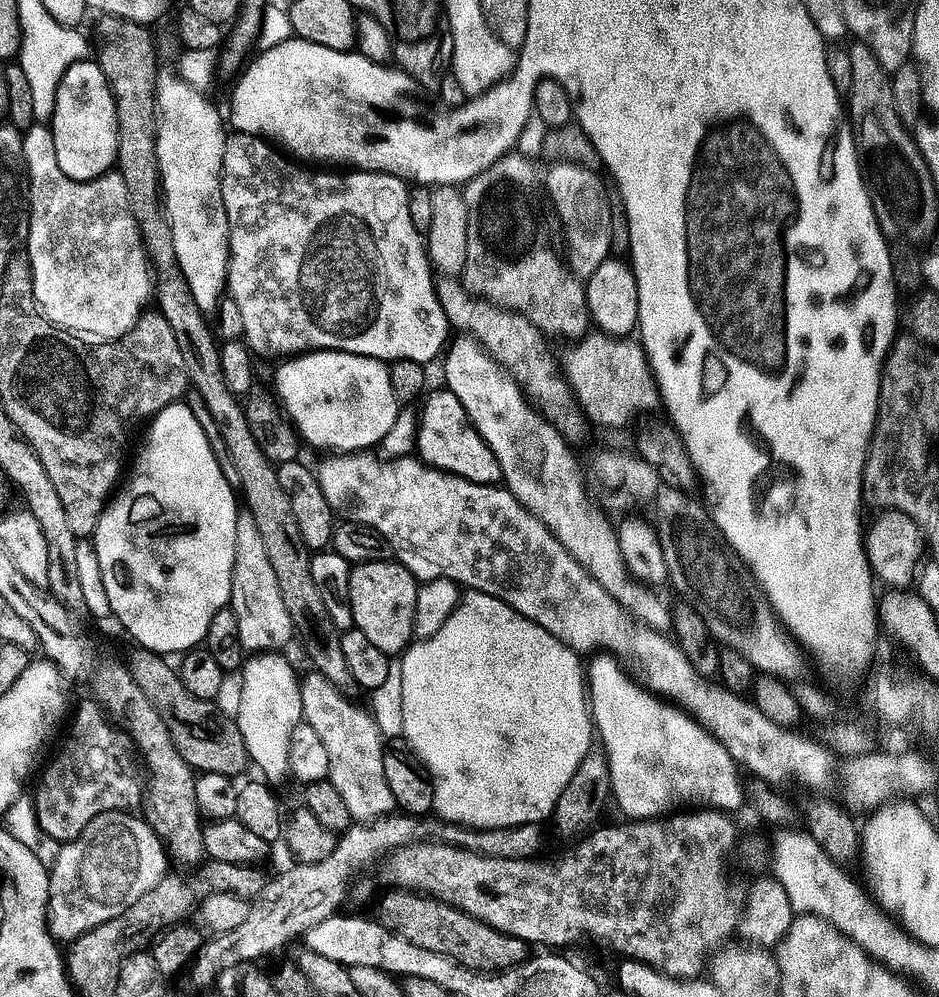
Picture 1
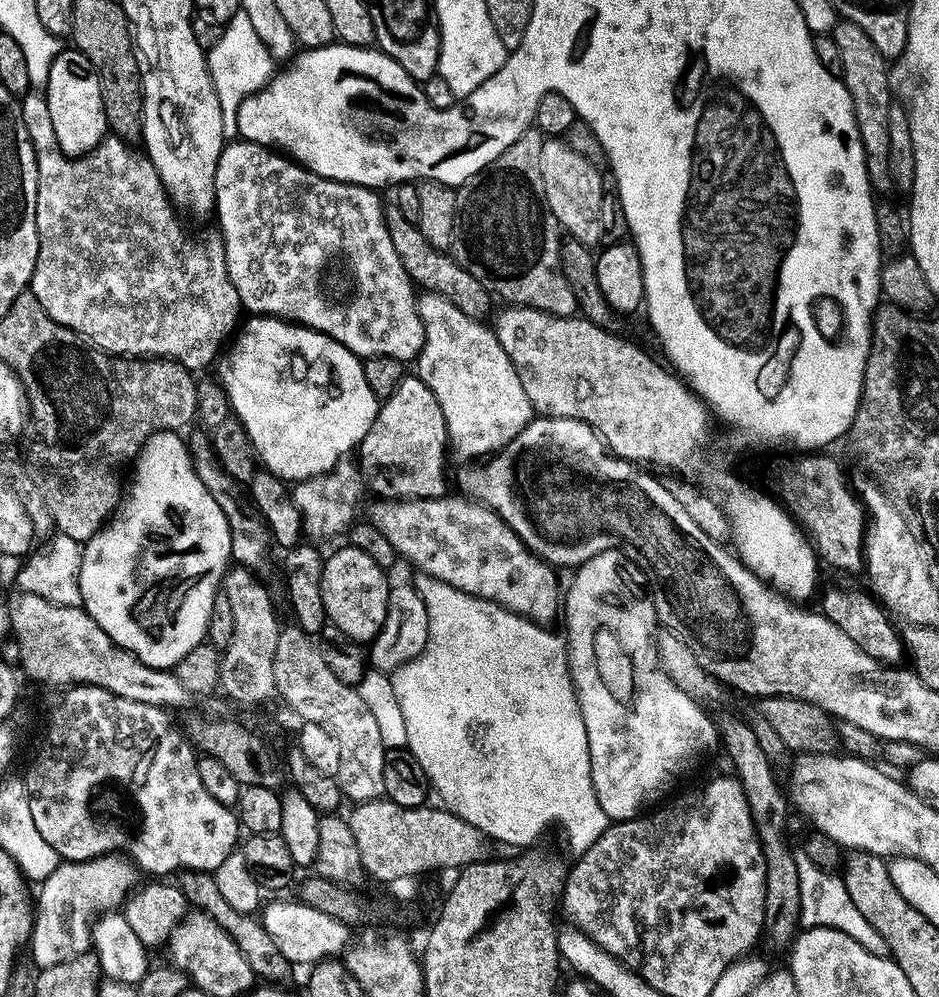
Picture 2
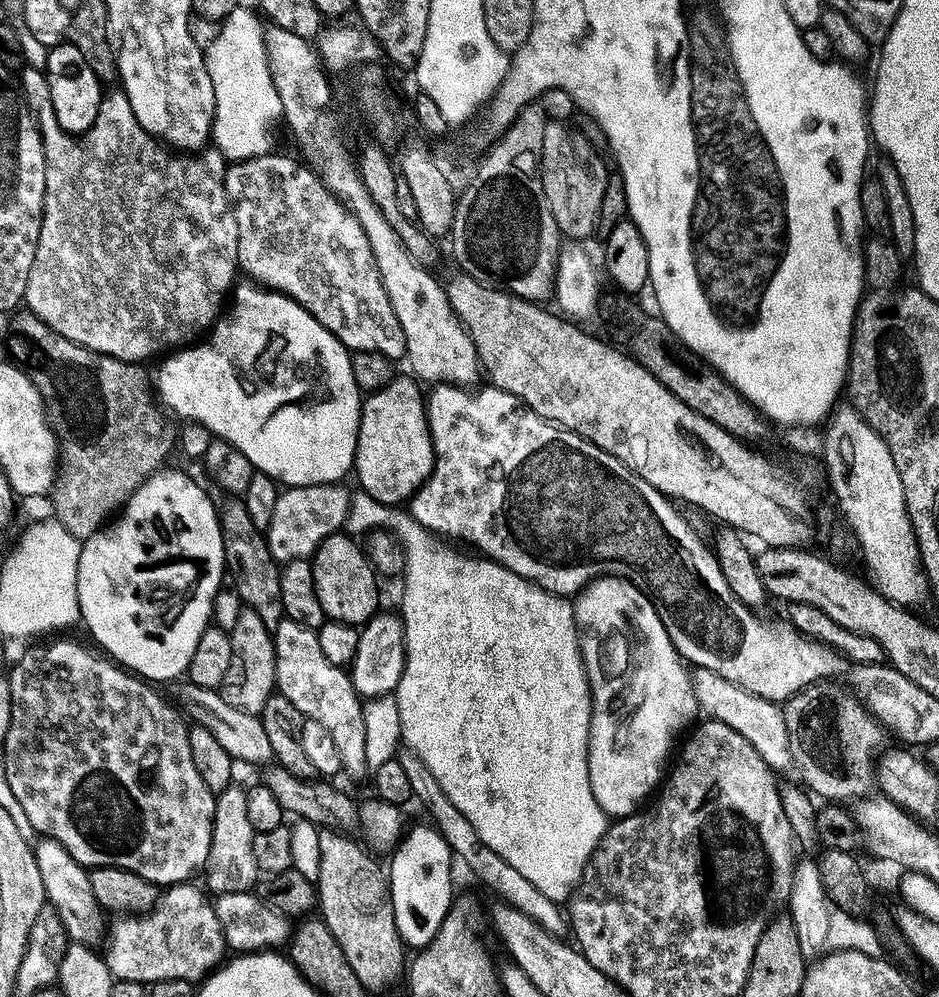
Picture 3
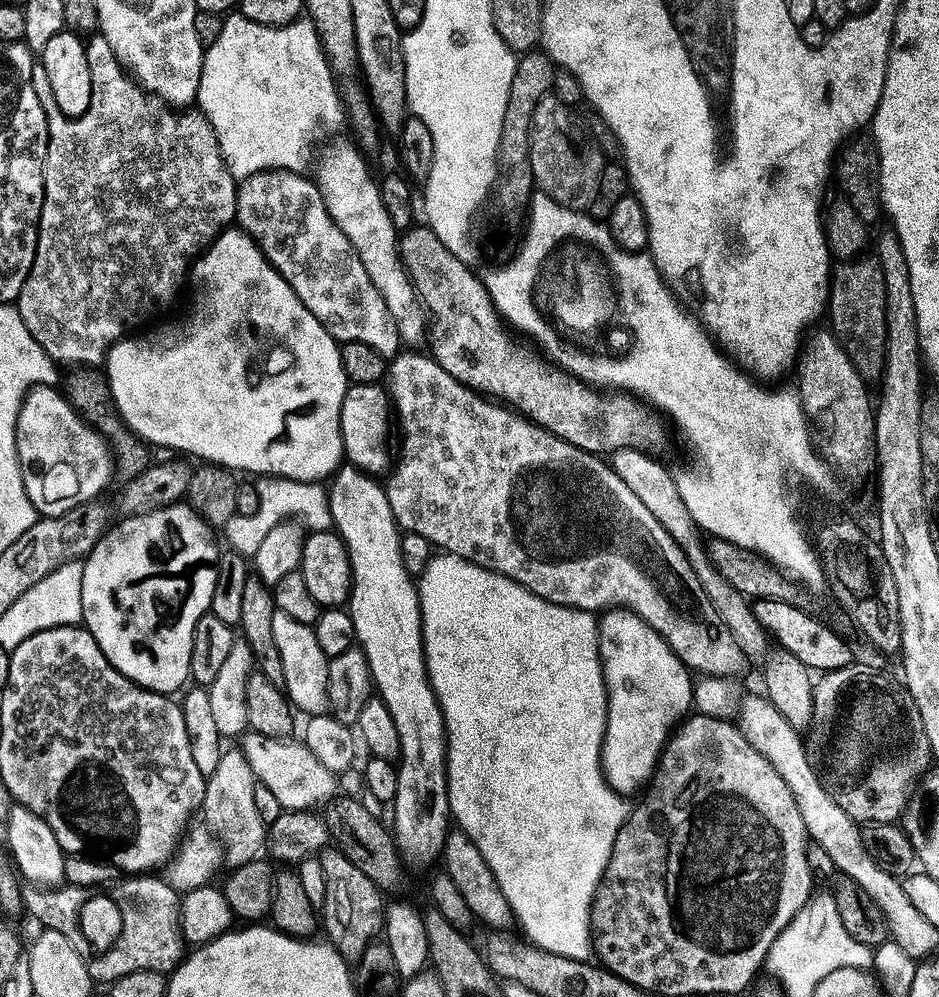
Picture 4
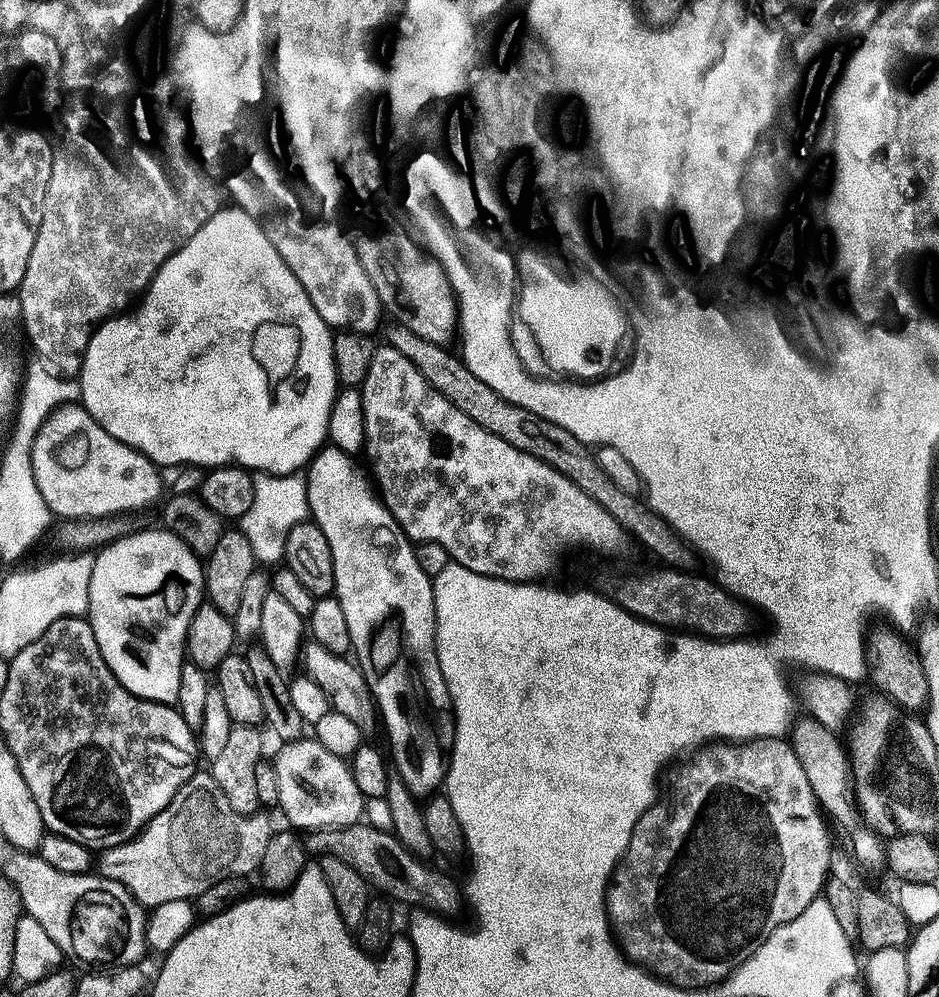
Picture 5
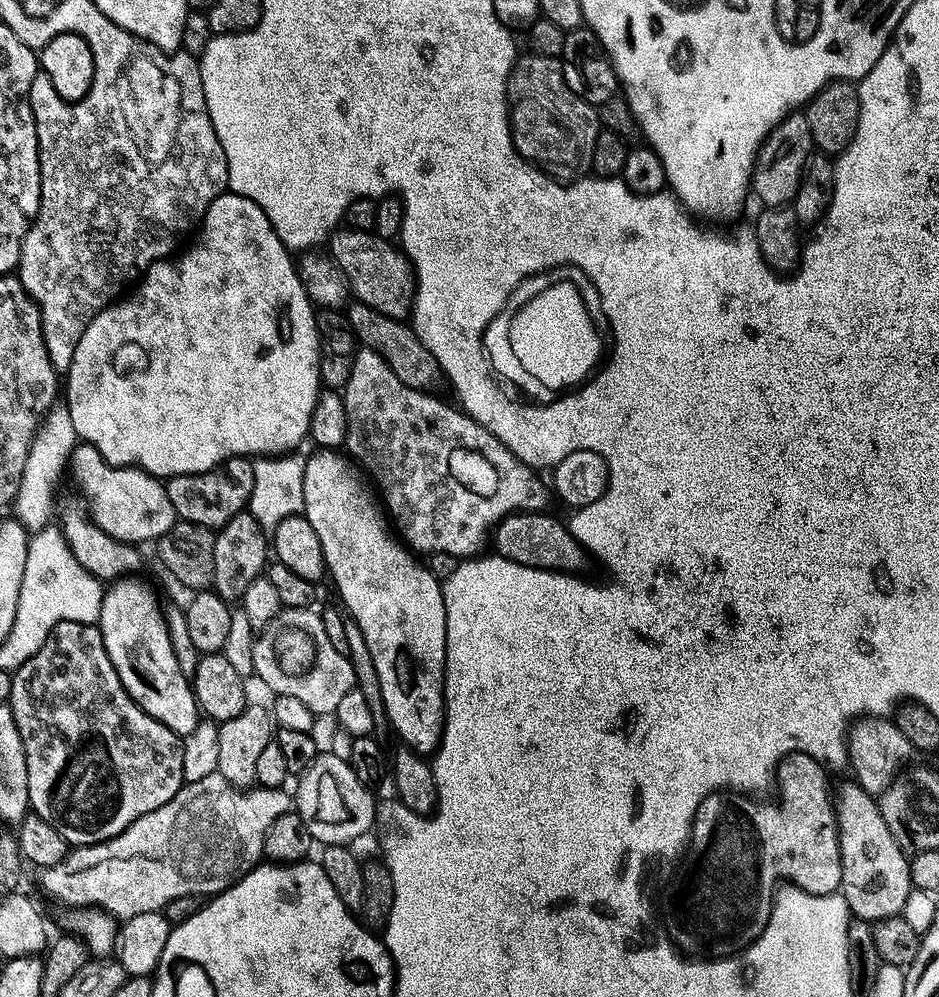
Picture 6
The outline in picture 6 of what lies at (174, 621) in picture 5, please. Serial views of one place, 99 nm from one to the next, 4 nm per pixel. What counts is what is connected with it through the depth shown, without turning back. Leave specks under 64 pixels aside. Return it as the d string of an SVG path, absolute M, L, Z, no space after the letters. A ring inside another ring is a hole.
M116 582L103 593L104 605L100 614L99 629L104 636L106 654L122 682L122 686L132 695L132 701L143 712L154 718L181 738L192 735L198 725L197 718L201 715L200 706L196 702L196 693L192 691L190 680L183 676L175 658L174 646L162 608L156 605L156 596L144 584L124 584Z

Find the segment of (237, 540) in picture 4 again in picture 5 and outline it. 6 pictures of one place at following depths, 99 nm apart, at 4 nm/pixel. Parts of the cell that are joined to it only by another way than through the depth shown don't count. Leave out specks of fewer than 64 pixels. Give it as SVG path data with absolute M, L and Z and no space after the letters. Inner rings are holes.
M261 473L255 480L254 503L249 514L243 516L238 526L249 539L257 563L262 566L278 566L285 561L290 530L305 523L310 517L308 483L305 477L298 474L273 476L271 473Z

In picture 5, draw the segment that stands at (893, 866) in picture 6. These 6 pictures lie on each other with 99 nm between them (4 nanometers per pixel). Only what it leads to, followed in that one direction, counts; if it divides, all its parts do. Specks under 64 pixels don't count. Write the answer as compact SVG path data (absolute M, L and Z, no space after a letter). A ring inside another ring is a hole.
M811 718L801 719L794 727L792 731L791 744L798 754L799 761L802 764L802 768L806 773L806 778L810 781L811 789L814 790L816 800L821 805L821 809L831 818L831 821L837 824L848 834L852 835L852 842L854 844L854 850L856 852L856 858L859 864L868 870L884 870L887 865L887 849L883 839L876 836L871 831L864 830L864 824L859 812L859 808L854 801L854 789L852 787L851 779L851 761L847 752L847 749L843 748L840 738L835 734L827 730L820 725L817 721Z

